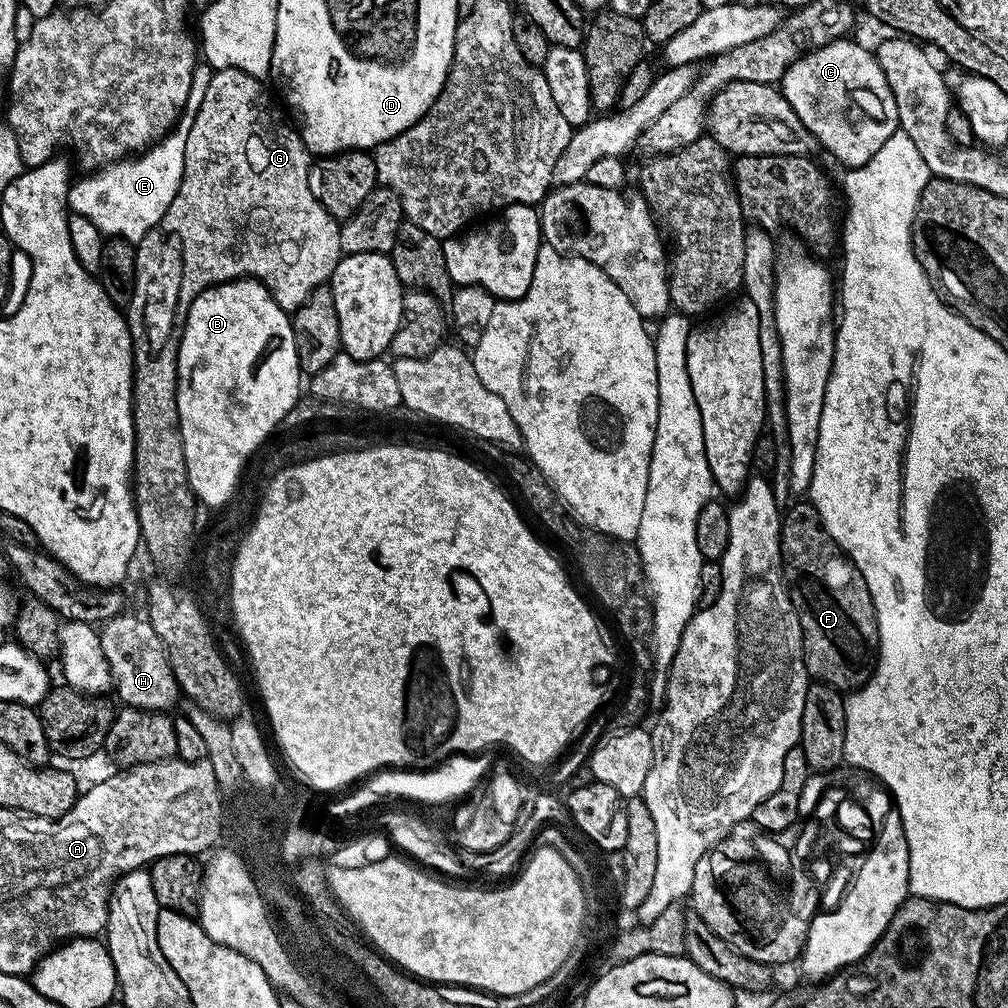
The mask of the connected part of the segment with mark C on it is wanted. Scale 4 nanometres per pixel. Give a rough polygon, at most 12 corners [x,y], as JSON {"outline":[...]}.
{"outline":[[852,38],[805,52],[782,91],[849,169],[898,131],[875,55]]}

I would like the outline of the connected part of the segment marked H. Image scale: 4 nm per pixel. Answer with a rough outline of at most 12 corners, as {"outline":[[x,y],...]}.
{"outline":[[143,615],[99,629],[114,692],[130,708],[172,710],[180,686]]}

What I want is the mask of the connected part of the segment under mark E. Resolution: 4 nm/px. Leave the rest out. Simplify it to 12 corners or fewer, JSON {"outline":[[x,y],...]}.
{"outline":[[188,124],[69,187],[105,237],[139,242],[170,210]]}

